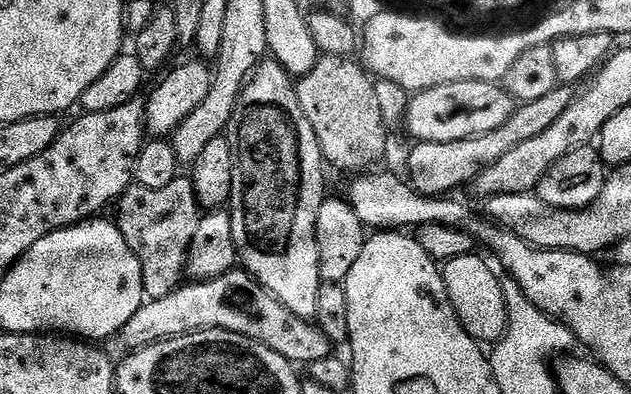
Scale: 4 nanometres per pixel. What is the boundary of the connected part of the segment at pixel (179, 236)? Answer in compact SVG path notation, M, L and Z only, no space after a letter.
M178 175L167 187L143 187L136 183L129 186L129 189L115 203L117 217L115 224L118 231L127 239L127 247L139 259L139 267L143 271L143 287L146 298L150 301L163 299L163 295L171 295L177 286L182 284L185 273L185 260L191 247L191 239L195 239L195 231L199 231L199 223L203 216L203 210L197 201L193 182L188 176Z

